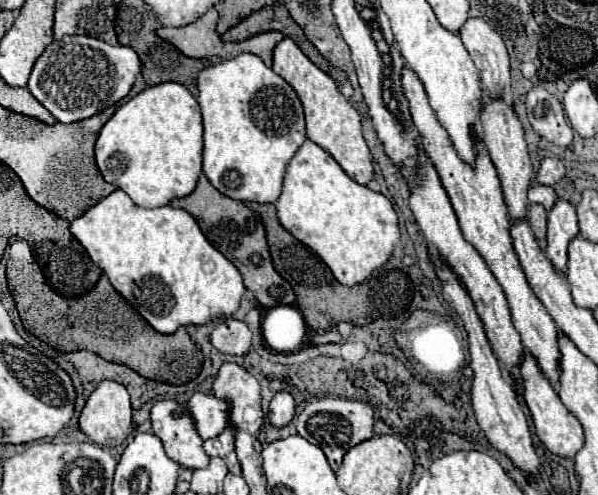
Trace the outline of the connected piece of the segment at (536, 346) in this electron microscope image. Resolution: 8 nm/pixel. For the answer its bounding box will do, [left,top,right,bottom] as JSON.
[401,70,559,386]

